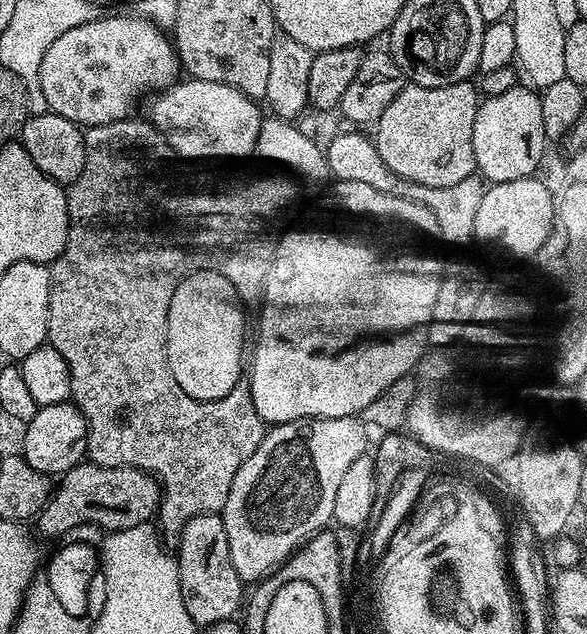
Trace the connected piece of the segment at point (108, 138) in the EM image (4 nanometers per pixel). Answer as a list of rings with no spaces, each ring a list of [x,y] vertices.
[[[128,119],[104,125],[93,125],[83,134],[85,167],[81,171],[81,175],[77,175],[75,182],[66,190],[67,214],[69,215],[67,242],[61,255],[49,265],[51,290],[49,291],[47,341],[53,347],[57,347],[57,351],[61,351],[61,355],[65,358],[65,363],[69,363],[73,403],[81,410],[87,421],[87,457],[90,464],[105,467],[133,467],[150,473],[161,486],[161,500],[157,514],[158,528],[164,538],[175,539],[182,534],[183,526],[197,515],[222,514],[225,499],[229,499],[229,487],[233,483],[233,475],[237,475],[237,471],[241,471],[241,463],[245,463],[245,459],[249,459],[249,455],[253,455],[253,451],[257,451],[265,432],[265,423],[251,398],[250,388],[238,387],[216,401],[198,401],[190,398],[178,386],[170,373],[166,357],[167,308],[178,284],[190,273],[197,272],[199,269],[212,269],[227,276],[233,283],[233,287],[239,292],[239,298],[243,303],[248,306],[258,306],[262,302],[265,283],[269,279],[269,271],[273,267],[275,248],[279,246],[280,236],[285,229],[283,224],[286,223],[287,216],[290,215],[291,208],[294,207],[295,200],[299,197],[300,186],[283,171],[251,173],[248,177],[227,177],[224,181],[199,181],[196,185],[190,185],[187,182],[186,171],[179,166],[180,158],[171,148],[170,143],[163,138],[160,129],[152,125],[150,120],[135,120]]]

